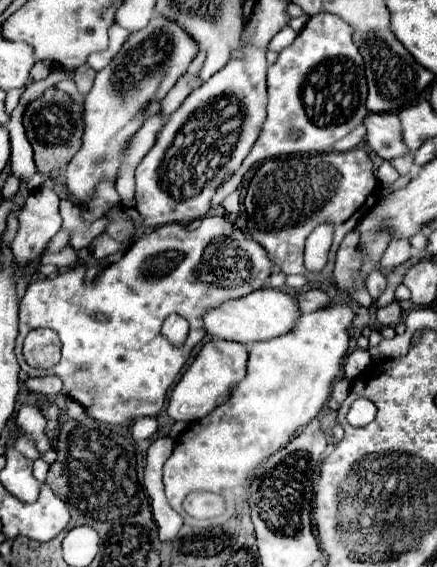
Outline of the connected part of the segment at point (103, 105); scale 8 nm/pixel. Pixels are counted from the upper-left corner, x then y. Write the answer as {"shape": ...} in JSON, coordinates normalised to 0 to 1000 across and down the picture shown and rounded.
{"shape":[[[355,28],[336,49],[304,56],[277,92],[259,102],[259,109],[222,127],[208,162],[195,169],[195,236],[190,257],[158,286],[149,300],[149,321],[167,346],[185,356],[199,356],[213,342],[213,332],[236,314],[268,314],[272,279],[291,257],[291,247],[309,236],[309,229],[327,219],[327,194],[346,176],[364,176],[378,169],[400,145],[428,127],[437,106],[451,95],[451,74],[405,46],[405,39],[387,39],[387,32]]]}

